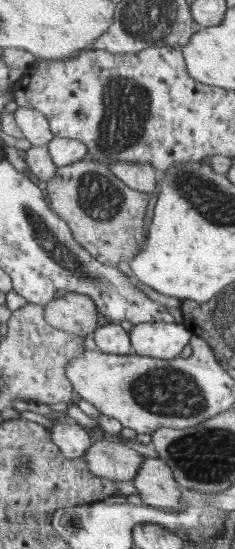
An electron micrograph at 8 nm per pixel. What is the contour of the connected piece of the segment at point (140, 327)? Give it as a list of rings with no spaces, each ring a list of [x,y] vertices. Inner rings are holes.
[[[156,322],[134,325],[130,333],[134,354],[172,360],[190,344],[194,330],[188,324]]]

